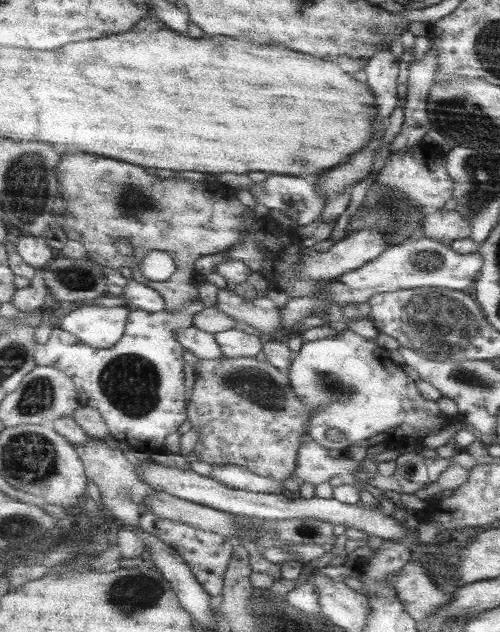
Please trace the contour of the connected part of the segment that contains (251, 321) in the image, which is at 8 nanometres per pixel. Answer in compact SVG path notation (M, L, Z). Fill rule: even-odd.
M223 288L217 292L217 300L213 304L219 312L229 314L239 324L247 324L257 328L259 332L275 332L283 328L281 308L271 298L243 298L233 288Z

